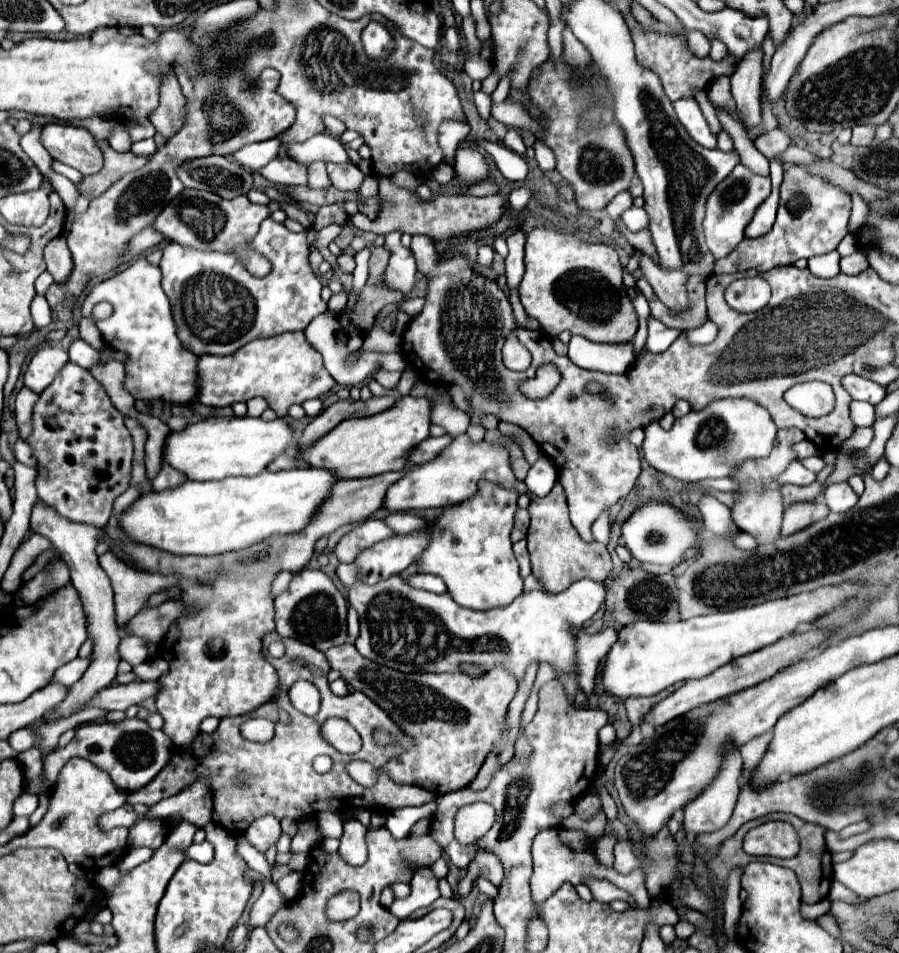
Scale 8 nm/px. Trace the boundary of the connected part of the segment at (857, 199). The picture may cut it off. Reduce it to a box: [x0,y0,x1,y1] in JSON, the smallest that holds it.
[849,192,867,232]

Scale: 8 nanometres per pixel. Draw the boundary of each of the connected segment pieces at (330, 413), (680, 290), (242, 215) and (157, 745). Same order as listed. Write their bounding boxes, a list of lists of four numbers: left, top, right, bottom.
[[299,396,395,446],[641,254,689,312],[151,188,271,276],[25,718,173,795]]

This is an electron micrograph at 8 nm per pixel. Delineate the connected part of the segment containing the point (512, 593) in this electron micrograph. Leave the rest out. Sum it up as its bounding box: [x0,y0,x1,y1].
[415,482,523,610]

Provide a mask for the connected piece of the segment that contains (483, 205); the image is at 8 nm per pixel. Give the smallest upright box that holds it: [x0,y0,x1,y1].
[349,178,505,240]

